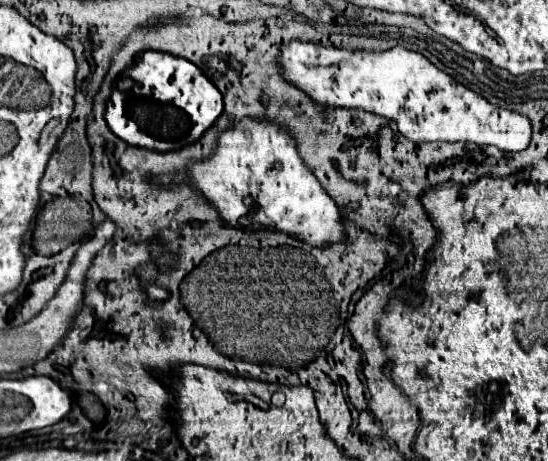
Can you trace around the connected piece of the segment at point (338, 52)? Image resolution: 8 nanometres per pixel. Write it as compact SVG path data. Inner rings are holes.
M293 40L285 48L281 48L277 56L277 66L281 66L281 76L285 76L287 82L295 84L295 88L301 88L321 110L359 108L371 114L379 114L391 122L397 122L399 132L403 132L405 138L411 140L491 144L505 152L521 152L531 142L531 120L525 114L489 104L483 96L475 94L463 84L457 84L451 76L437 70L425 56L411 52L403 46L369 52L369 50L345 50L345 48L323 46L315 42Z

